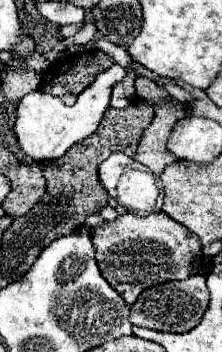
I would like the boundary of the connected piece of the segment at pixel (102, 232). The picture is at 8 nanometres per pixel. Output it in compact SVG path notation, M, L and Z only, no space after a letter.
M123 213L115 221L105 221L93 229L93 247L101 275L127 305L133 305L143 289L173 279L187 279L199 273L203 265L199 237L165 213L151 213L147 217Z

